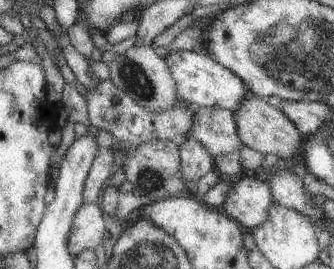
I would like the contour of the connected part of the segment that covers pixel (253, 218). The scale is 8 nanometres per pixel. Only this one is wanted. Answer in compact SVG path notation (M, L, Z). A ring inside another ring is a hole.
M242 173L239 180L230 187L222 203L224 214L230 215L251 232L268 220L268 210L273 202L273 194L266 181L256 180L253 175Z

